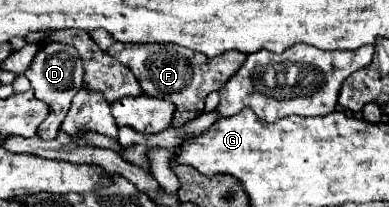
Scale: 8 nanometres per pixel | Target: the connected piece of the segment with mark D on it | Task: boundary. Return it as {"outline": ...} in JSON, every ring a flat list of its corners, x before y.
{"outline":[[48,44,48,46,44,46,44,50,40,50,34,56,34,60,28,66,28,70,24,72,24,76,32,82,34,96,50,106,48,118,38,126,38,136,42,140,54,140,56,134,60,132,60,126,62,126,62,122,66,118,66,112,70,108,70,102,72,102,74,94,82,88,82,76,84,76,82,58,80,58,80,54,78,54,78,50,74,46]]}

